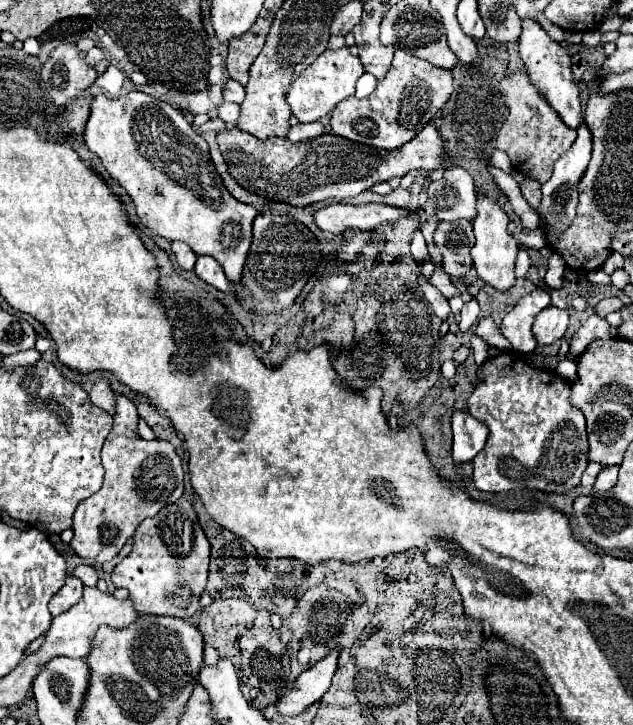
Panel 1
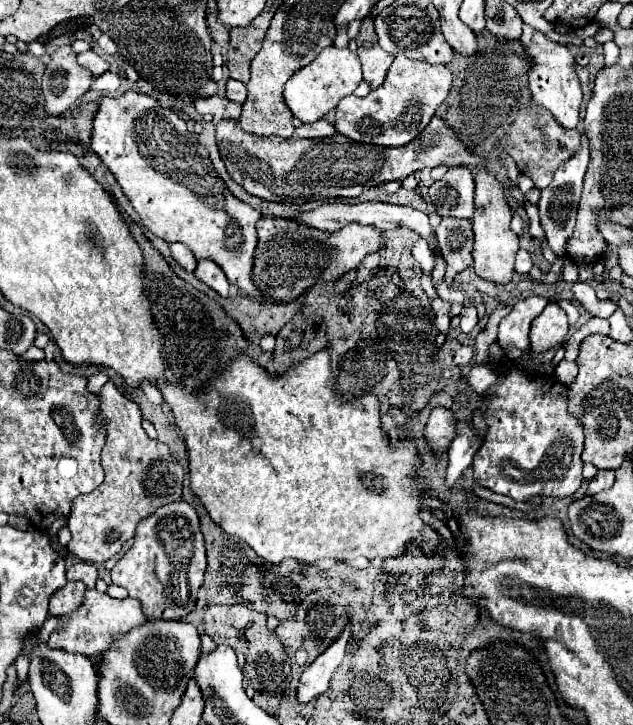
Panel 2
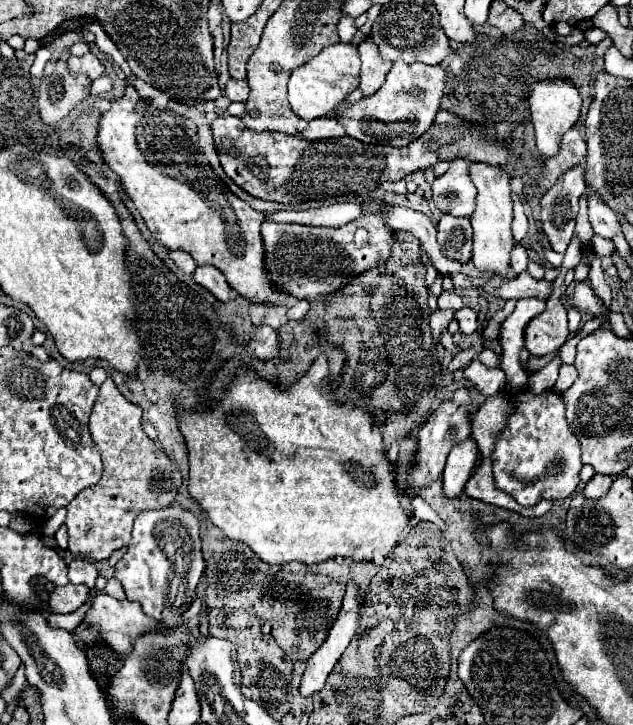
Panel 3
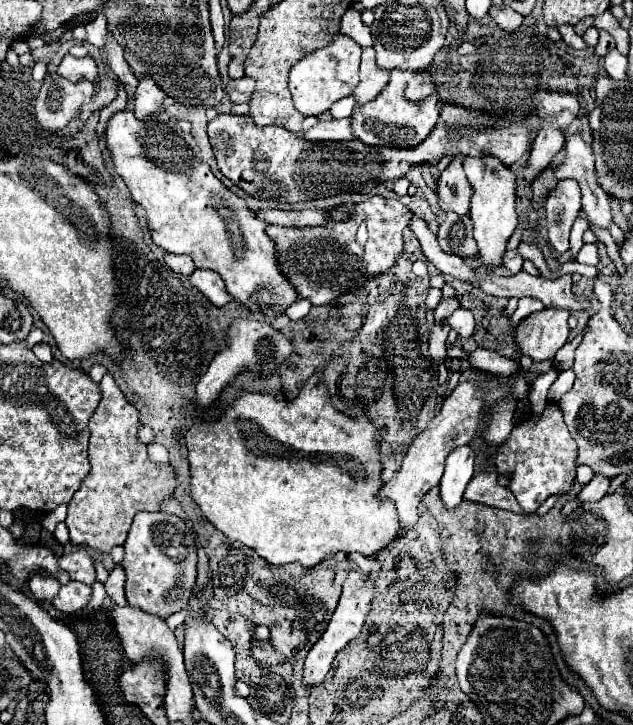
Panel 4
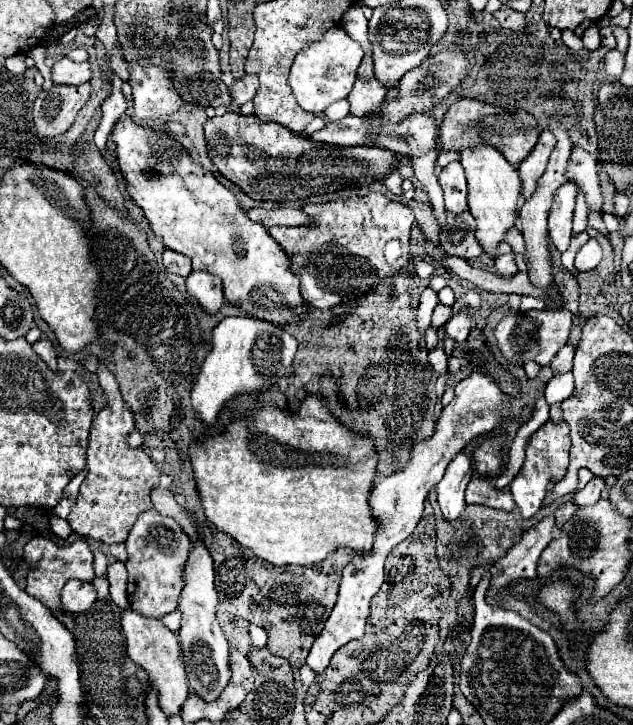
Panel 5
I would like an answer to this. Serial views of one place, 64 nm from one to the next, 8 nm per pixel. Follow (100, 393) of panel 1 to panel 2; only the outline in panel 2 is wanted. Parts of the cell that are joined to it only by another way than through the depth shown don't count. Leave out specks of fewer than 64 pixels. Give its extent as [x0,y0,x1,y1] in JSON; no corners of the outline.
[88,372,110,394]

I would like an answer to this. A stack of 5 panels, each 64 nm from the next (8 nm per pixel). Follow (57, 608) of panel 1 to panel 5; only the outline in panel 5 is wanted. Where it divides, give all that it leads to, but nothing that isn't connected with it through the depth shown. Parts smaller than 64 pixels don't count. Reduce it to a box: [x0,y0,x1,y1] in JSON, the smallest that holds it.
[62,580,96,612]

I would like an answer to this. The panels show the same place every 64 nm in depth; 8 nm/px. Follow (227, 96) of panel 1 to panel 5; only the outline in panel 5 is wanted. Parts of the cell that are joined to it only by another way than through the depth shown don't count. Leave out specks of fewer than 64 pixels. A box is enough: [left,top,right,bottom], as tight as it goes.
[230,74,260,106]

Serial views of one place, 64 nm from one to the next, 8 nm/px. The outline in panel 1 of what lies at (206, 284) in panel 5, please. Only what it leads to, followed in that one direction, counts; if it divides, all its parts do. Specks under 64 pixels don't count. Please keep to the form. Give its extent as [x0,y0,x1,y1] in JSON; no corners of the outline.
[194,256,230,292]

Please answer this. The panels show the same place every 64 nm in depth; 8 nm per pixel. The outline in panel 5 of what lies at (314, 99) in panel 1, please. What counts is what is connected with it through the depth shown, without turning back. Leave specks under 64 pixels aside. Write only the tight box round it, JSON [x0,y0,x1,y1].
[290,28,362,114]

